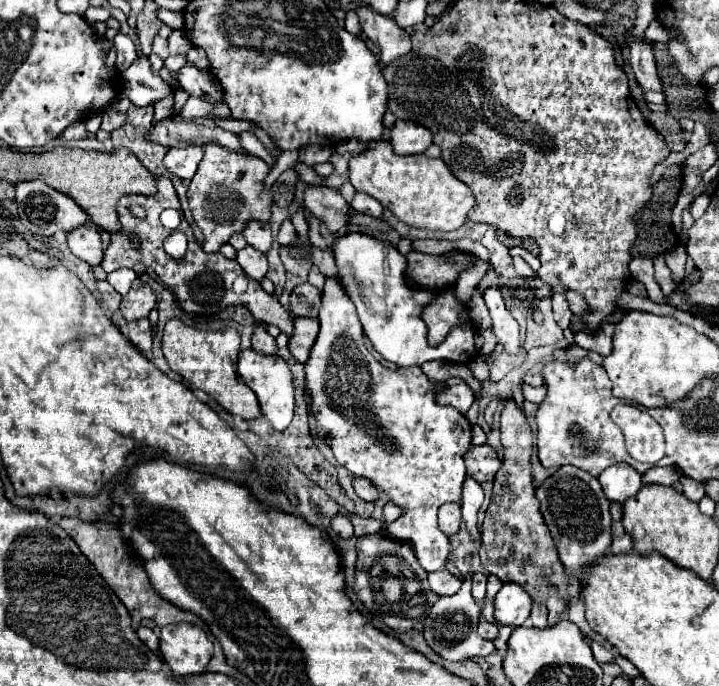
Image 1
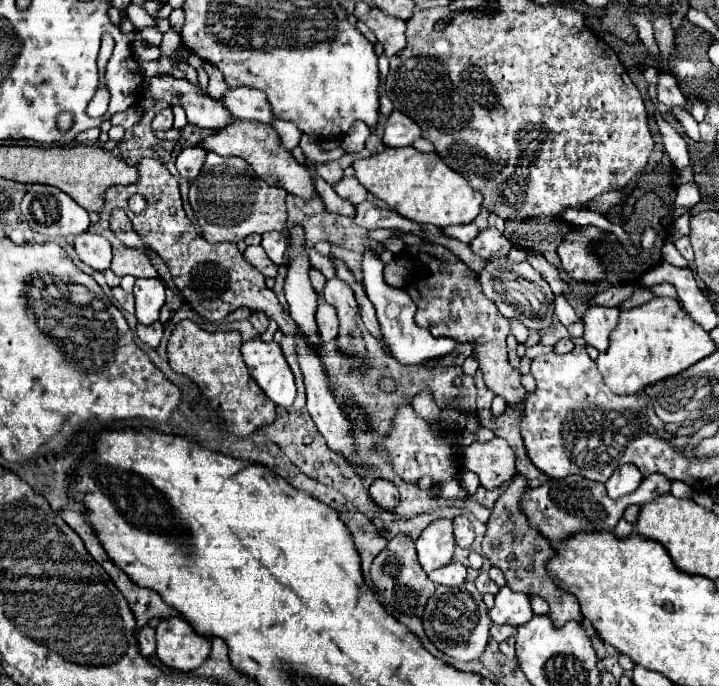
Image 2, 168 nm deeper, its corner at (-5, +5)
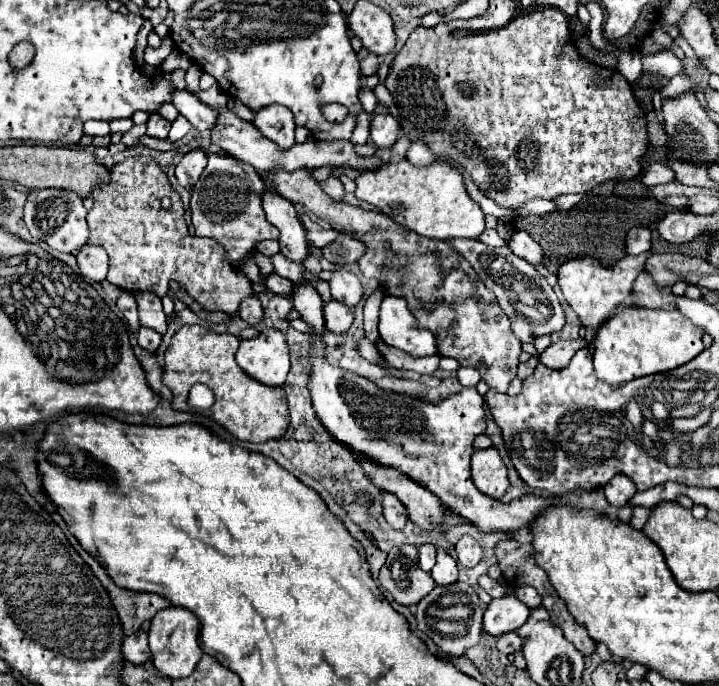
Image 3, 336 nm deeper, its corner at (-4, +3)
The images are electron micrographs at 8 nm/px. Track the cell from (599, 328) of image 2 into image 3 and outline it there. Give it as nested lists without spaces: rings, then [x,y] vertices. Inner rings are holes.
[[[646,254],[624,256],[612,268],[604,268],[592,256],[568,260],[558,270],[558,286],[560,286],[566,302],[578,314],[580,322],[584,326],[598,330],[604,324],[604,320],[618,308],[618,304],[622,304],[628,298],[628,294],[632,292],[632,284],[636,280],[636,276],[642,272],[644,260],[646,260]]]

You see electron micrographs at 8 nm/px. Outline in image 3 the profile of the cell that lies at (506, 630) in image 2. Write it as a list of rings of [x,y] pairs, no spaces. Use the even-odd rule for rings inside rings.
[[[508,632],[506,636],[498,636],[496,642],[498,642],[498,650],[504,654],[514,654],[514,652],[522,650],[522,646],[524,646],[522,638],[516,632]]]

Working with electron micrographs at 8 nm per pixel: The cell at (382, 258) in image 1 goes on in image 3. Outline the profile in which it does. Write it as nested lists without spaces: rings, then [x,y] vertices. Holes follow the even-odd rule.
[[[384,298],[380,306],[380,338],[412,356],[436,354],[434,336],[420,328],[404,298]]]

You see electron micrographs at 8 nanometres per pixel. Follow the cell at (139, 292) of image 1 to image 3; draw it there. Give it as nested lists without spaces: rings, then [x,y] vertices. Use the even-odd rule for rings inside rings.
[[[148,291],[135,292],[134,296],[142,326],[152,328],[164,336],[166,334],[166,314],[164,314],[161,299],[154,296],[153,292],[149,292],[148,295]],[[148,299],[152,303],[149,304]]]

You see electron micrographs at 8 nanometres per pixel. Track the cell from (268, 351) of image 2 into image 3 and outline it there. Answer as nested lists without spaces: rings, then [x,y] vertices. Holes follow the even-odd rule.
[[[268,328],[250,340],[240,340],[236,362],[262,384],[284,386],[290,370],[286,336],[280,330]]]

